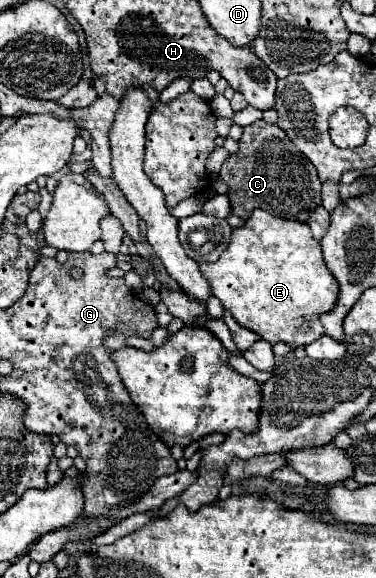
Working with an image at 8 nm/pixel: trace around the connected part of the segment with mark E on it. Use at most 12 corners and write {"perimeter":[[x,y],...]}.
{"perimeter":[[252,212],[200,264],[240,326],[296,348],[338,298],[308,224]]}

